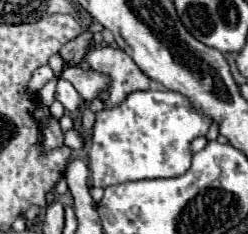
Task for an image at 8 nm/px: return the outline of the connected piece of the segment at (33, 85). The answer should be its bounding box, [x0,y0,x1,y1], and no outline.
[29,66,55,94]

